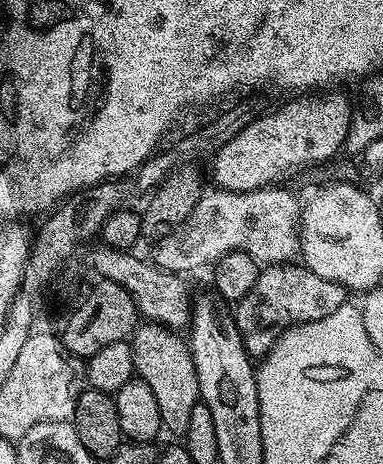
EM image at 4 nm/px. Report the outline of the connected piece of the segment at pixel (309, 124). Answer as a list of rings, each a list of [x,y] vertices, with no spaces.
[[[326,90],[321,94],[302,94],[297,98],[290,98],[283,108],[278,108],[273,112],[273,110],[267,111],[260,118],[256,118],[250,125],[246,126],[244,130],[236,134],[234,138],[227,145],[221,146],[218,152],[214,153],[212,156],[212,162],[214,165],[211,166],[210,172],[214,175],[214,180],[219,189],[224,192],[251,192],[252,190],[260,190],[261,188],[269,188],[271,186],[278,186],[283,183],[282,180],[286,175],[289,174],[290,168],[306,168],[309,164],[320,164],[324,160],[330,160],[339,151],[343,151],[346,135],[348,134],[348,126],[350,125],[350,118],[352,115],[352,100],[342,93],[342,90]]]

